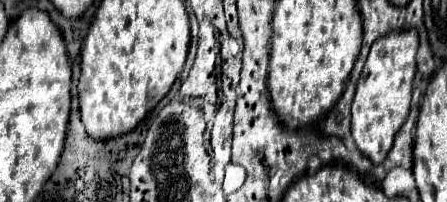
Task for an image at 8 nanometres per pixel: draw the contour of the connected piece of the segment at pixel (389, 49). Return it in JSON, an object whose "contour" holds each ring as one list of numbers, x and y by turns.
{"contour":[[415,29,391,31,379,37,369,51,363,73,357,83,357,91,351,105,351,133,357,149,373,163,385,159,391,149,393,137,407,119,411,89,415,77,415,53,419,47,419,35]]}

